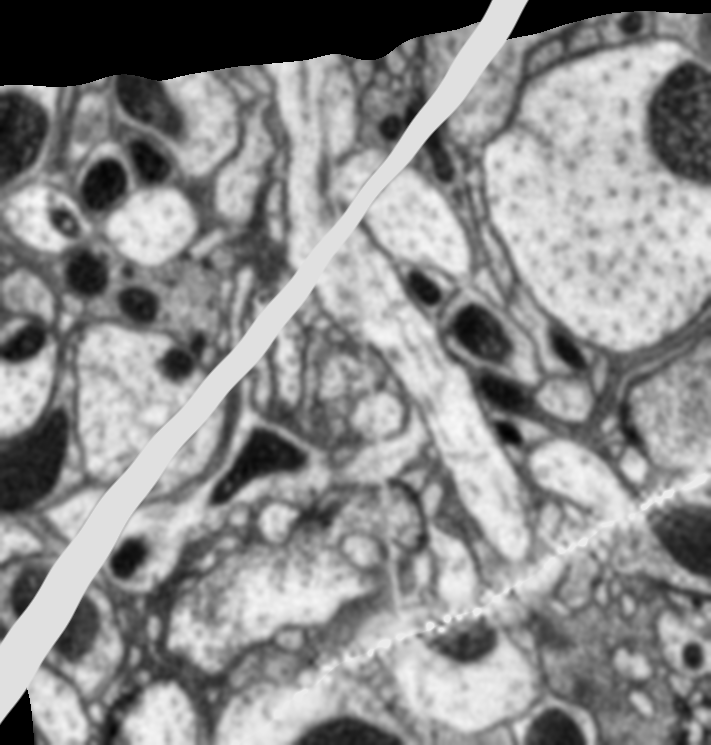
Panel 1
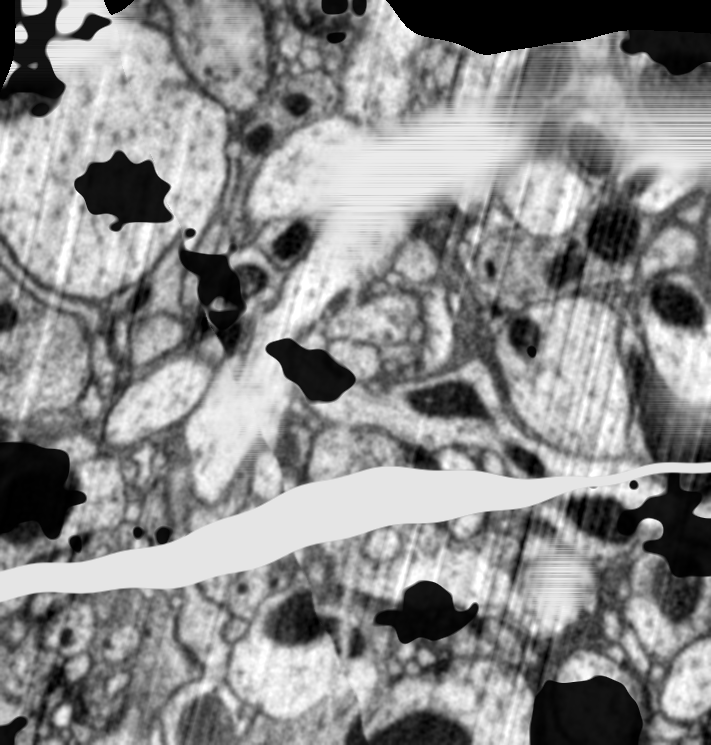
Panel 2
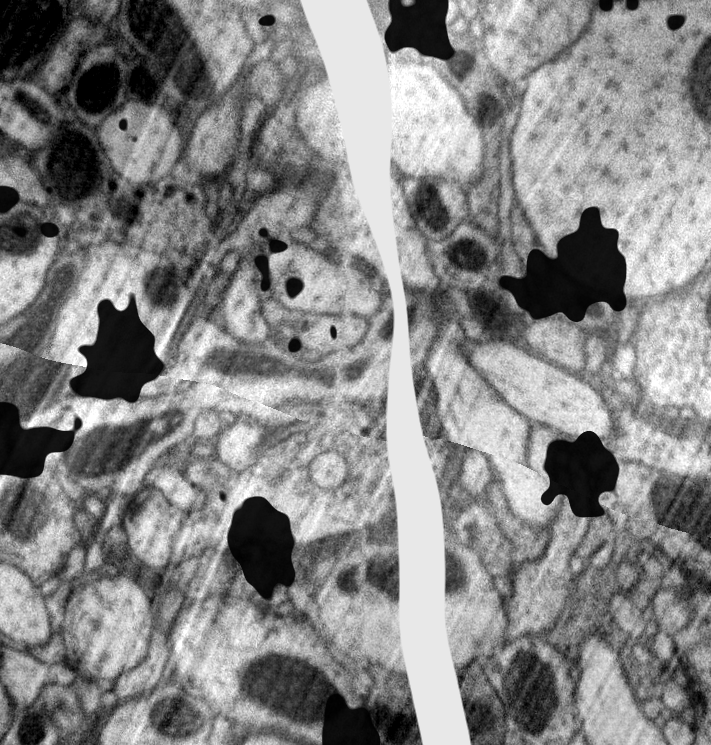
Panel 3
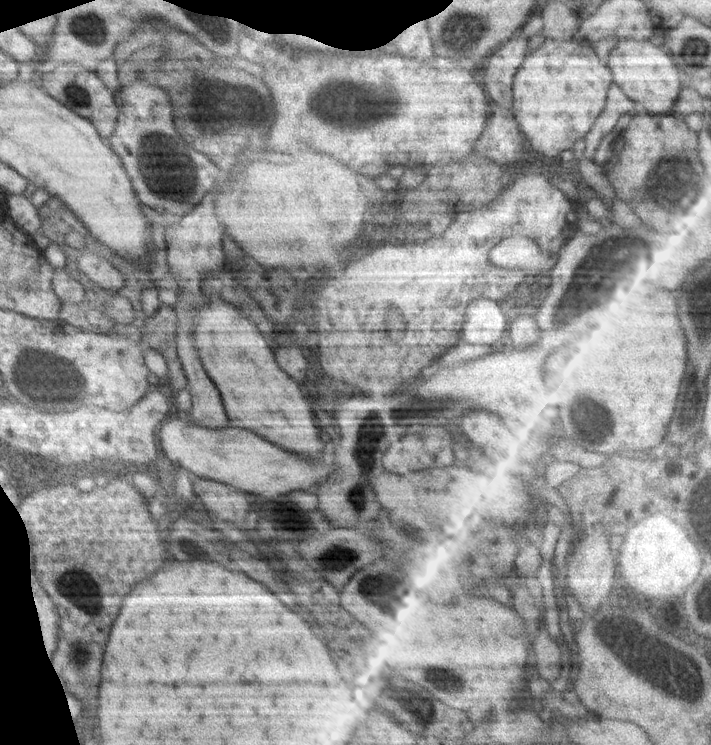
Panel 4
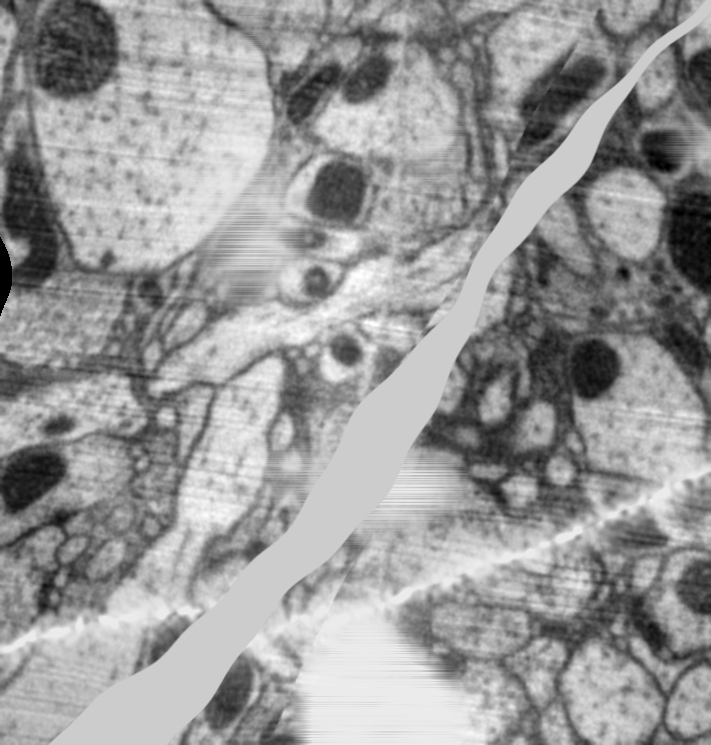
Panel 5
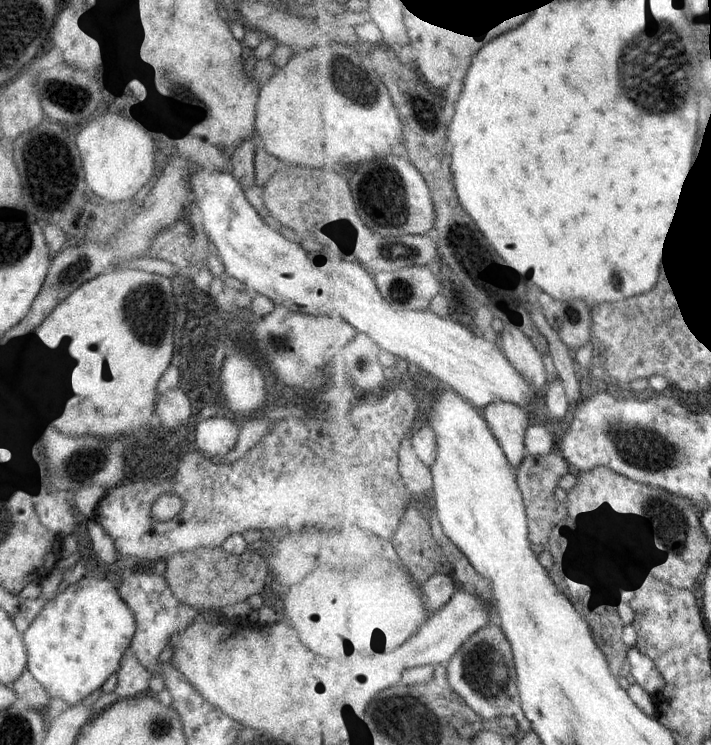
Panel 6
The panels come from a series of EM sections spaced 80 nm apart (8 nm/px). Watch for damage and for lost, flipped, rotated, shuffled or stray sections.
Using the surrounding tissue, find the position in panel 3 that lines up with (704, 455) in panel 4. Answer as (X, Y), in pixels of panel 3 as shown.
(64, 221)

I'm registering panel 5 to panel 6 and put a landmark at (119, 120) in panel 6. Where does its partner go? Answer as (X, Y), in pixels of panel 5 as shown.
(625, 174)

